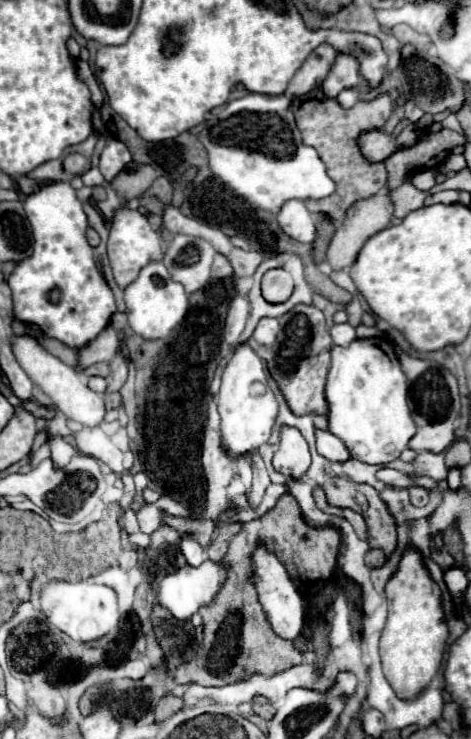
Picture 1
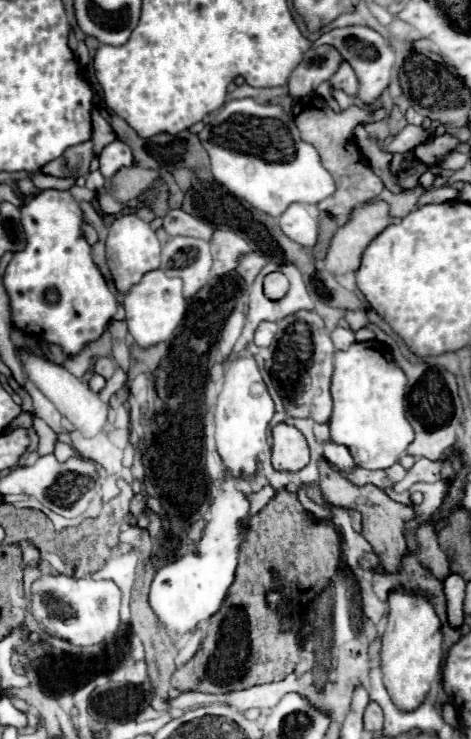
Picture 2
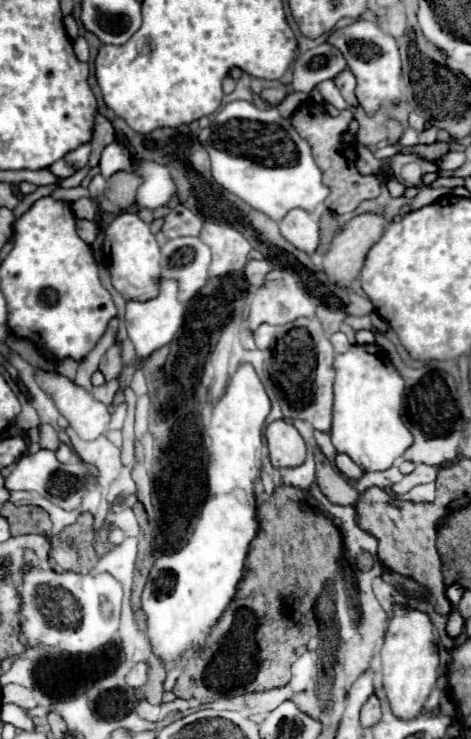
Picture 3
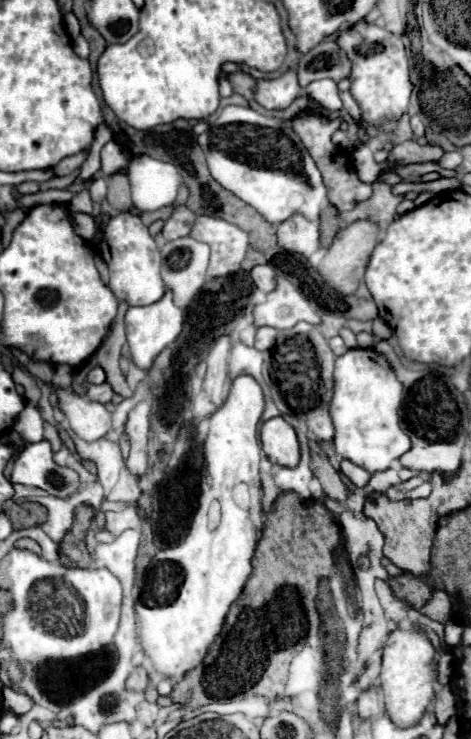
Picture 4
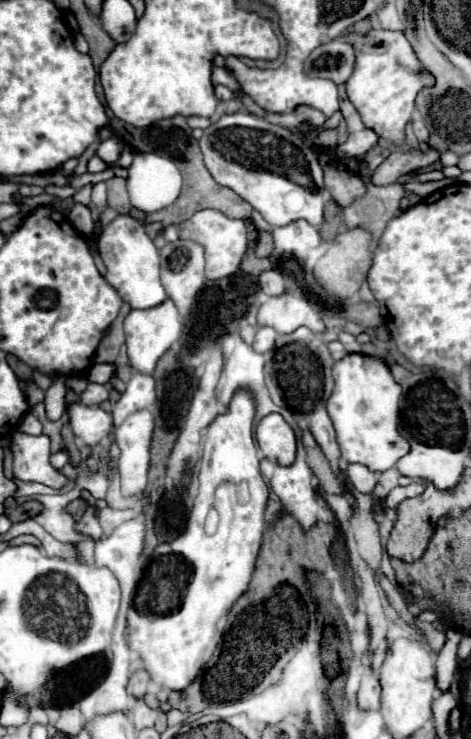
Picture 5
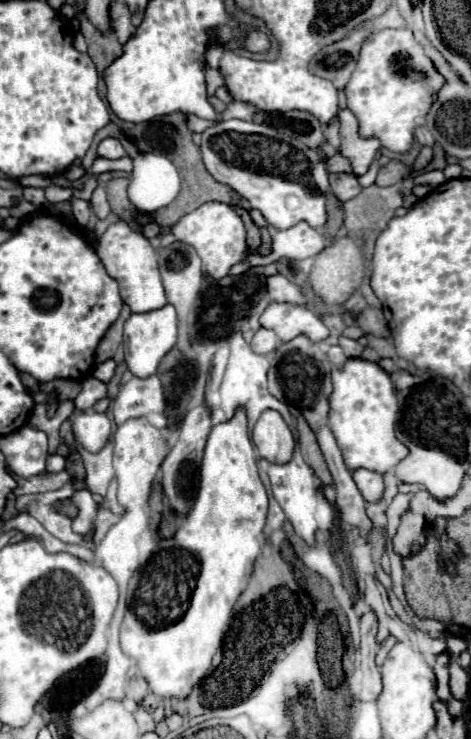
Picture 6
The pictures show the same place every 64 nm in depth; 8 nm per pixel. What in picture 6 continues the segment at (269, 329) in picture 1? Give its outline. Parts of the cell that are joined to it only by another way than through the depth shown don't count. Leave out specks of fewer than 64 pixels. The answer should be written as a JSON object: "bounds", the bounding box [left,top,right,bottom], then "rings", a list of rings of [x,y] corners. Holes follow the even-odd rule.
{"bounds":[250,328,278,354],"rings":[[[260,328],[260,330],[254,334],[254,338],[252,338],[250,344],[252,344],[252,350],[254,350],[256,354],[268,354],[268,352],[276,350],[278,336],[276,336],[276,332],[272,332],[272,330],[268,330],[268,328]]]}

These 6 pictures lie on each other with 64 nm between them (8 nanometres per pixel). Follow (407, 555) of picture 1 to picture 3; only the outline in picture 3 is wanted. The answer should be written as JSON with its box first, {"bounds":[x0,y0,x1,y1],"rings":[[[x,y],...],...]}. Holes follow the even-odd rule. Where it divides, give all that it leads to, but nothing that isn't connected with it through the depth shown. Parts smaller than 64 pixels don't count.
{"bounds":[382,604,440,718],"rings":[[[396,604],[392,608],[386,640],[382,646],[382,676],[384,690],[392,712],[400,718],[412,718],[422,712],[422,706],[440,676],[440,654],[434,624],[426,612]]]}

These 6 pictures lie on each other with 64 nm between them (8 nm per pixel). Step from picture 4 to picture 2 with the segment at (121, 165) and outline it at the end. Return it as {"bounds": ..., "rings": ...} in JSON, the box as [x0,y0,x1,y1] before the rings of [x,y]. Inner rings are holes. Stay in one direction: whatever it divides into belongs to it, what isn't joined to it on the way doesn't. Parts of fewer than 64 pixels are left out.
{"bounds":[98,140,132,178],"rings":[[[114,140],[108,146],[104,146],[98,158],[100,158],[100,172],[104,178],[112,178],[124,166],[132,166],[132,152],[120,140]]]}

